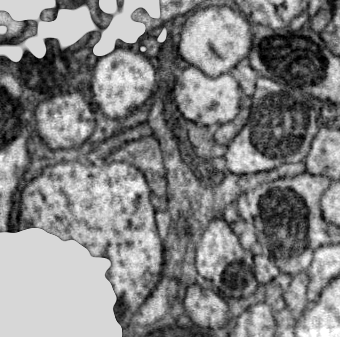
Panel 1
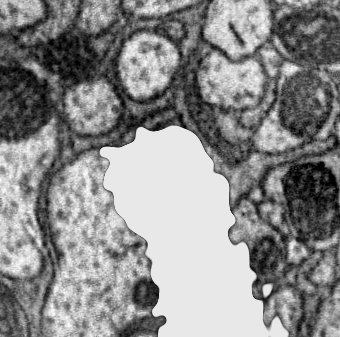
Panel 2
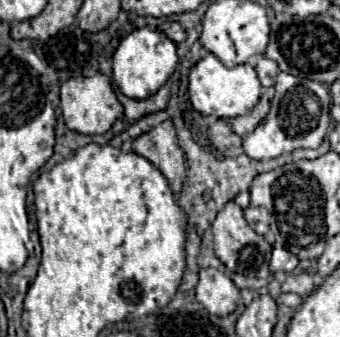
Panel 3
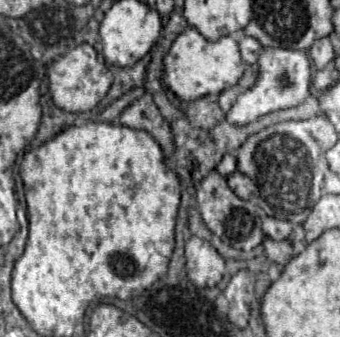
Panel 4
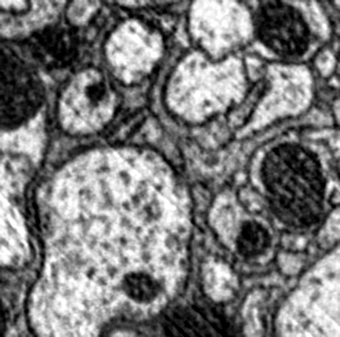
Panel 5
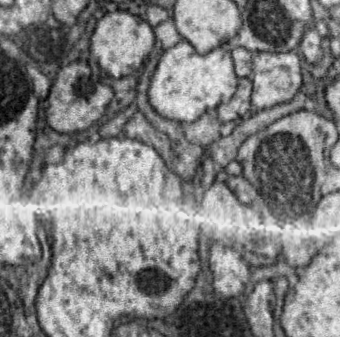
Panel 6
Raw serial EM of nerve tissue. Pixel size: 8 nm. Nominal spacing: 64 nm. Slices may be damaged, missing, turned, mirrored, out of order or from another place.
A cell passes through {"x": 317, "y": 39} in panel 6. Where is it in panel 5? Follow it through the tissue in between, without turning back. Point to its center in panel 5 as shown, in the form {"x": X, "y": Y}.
{"x": 325, "y": 63}

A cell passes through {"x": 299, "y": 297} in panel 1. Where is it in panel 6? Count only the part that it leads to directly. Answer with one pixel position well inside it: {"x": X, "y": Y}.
{"x": 298, "y": 254}

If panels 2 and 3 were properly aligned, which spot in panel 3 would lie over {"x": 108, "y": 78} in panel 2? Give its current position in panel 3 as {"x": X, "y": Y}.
{"x": 103, "y": 76}

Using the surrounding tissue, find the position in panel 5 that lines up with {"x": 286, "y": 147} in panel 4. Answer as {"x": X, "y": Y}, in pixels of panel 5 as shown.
{"x": 295, "y": 162}

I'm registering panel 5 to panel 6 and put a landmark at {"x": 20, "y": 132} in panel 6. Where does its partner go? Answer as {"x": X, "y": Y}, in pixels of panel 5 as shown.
{"x": 31, "y": 135}

